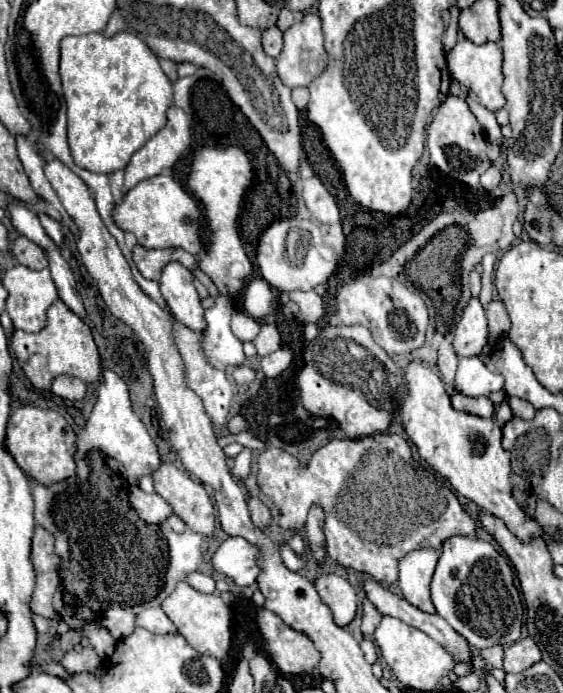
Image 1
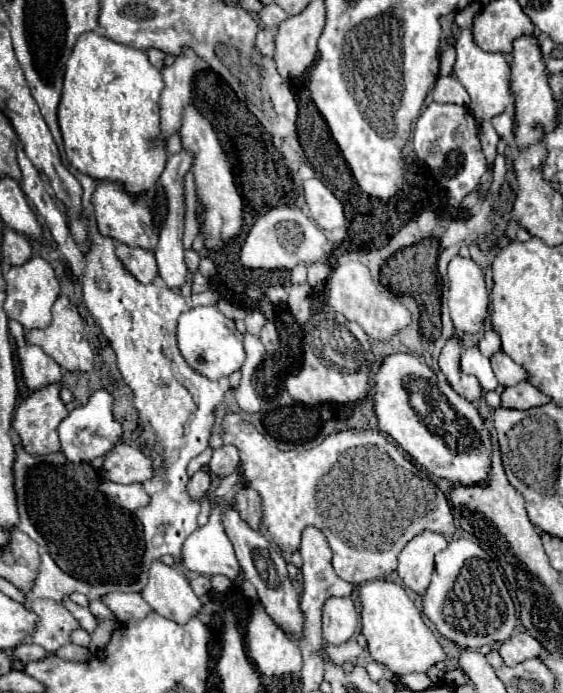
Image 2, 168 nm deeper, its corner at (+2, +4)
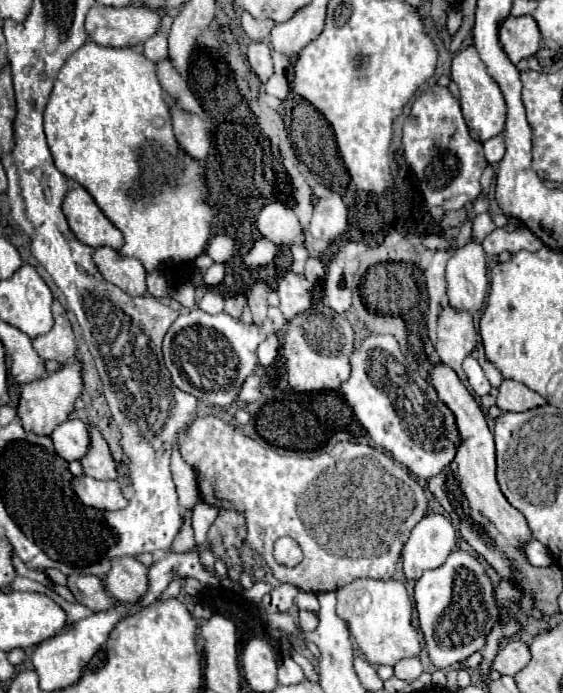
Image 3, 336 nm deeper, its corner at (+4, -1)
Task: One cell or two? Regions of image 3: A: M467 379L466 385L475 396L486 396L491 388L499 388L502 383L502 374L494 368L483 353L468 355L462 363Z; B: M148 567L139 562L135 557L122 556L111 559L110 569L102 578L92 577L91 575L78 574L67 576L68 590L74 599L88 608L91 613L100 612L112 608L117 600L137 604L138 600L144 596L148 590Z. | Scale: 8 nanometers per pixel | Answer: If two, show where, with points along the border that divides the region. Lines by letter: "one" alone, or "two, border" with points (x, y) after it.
A: two, border (478, 356), (479, 366), (491, 387)
B: two, border (101, 578), (101, 584), (105, 591), (116, 600)

